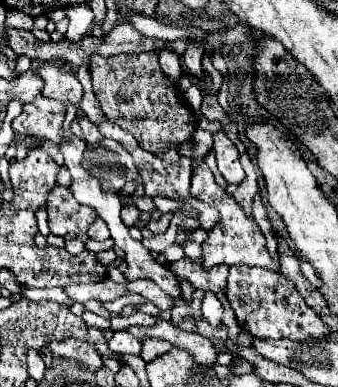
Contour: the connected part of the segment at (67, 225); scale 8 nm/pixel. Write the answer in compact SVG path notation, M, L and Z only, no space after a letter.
M55 184L55 188L49 192L45 208L49 214L51 234L57 236L87 232L89 224L97 218L97 212L93 208L79 204L73 198L71 190L59 184Z

